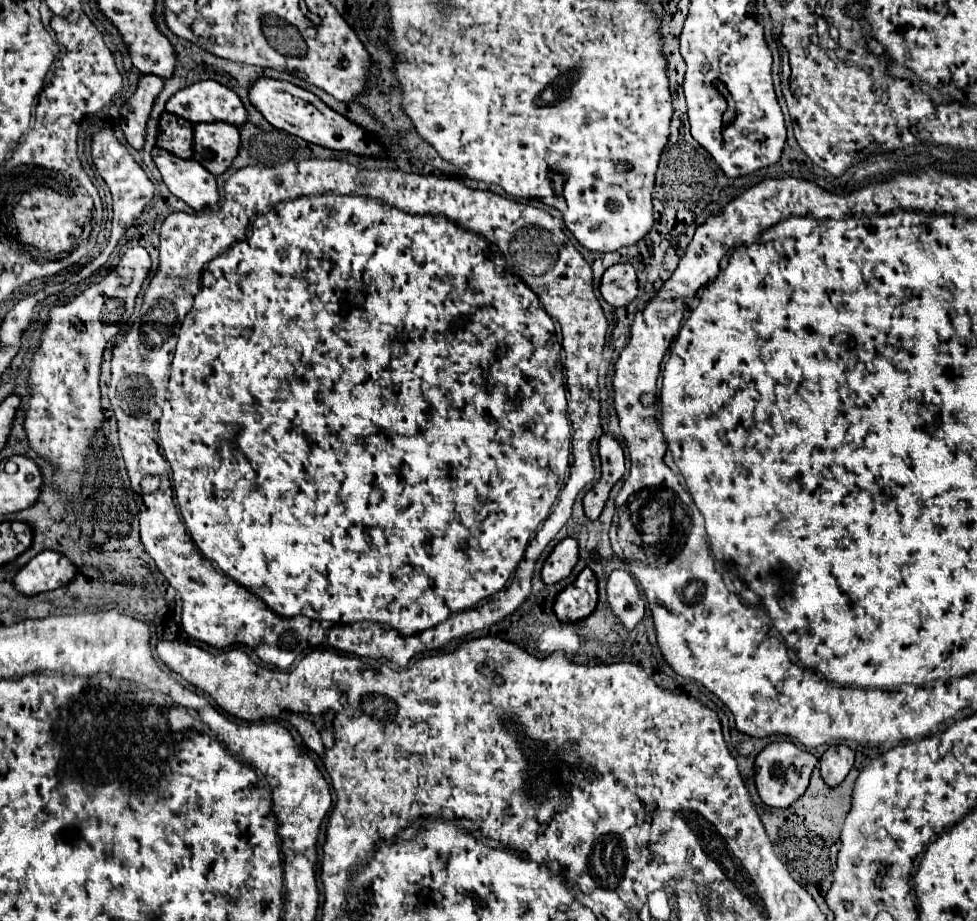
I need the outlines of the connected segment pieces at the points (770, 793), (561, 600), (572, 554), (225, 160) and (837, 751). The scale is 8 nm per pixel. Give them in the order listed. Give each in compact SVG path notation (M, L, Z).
M776 740L776 742L770 742L758 756L756 756L756 788L758 788L758 794L762 798L764 804L768 806L774 806L774 808L786 808L790 806L792 802L796 802L808 788L808 780L810 780L810 774L816 766L816 758L798 748L796 744L788 742L788 740Z
M584 568L574 584L556 598L554 612L562 622L578 622L590 616L598 602L598 580L590 568Z
M564 538L554 546L552 554L548 556L542 568L542 580L546 584L556 584L564 580L576 566L576 562L578 562L578 542L574 538Z
M212 122L194 126L194 160L212 174L224 174L240 150L240 132L232 124Z
M840 744L840 746L830 746L822 758L820 758L820 770L822 778L828 786L838 786L846 774L850 772L854 764L854 750Z

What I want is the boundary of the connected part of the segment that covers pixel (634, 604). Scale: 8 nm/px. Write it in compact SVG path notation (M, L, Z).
M614 570L608 578L608 602L612 612L622 620L622 624L632 630L646 612L646 604L638 592L638 586L630 572Z

